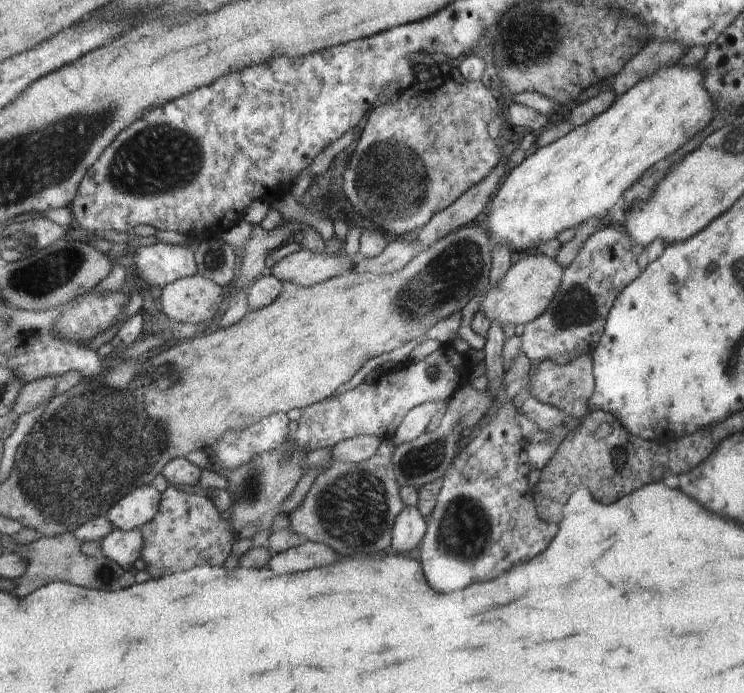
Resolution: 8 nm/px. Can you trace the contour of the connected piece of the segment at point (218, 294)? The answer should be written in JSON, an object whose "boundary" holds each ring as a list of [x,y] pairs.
{"boundary":[[[196,273],[163,288],[163,311],[188,326],[206,324],[218,312],[220,300],[224,302],[222,294],[221,285]]]}

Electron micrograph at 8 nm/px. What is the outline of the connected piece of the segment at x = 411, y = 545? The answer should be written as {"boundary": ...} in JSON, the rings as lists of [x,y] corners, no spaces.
{"boundary":[[[407,506],[394,524],[392,548],[403,554],[416,554],[427,529],[427,521],[415,506]]]}

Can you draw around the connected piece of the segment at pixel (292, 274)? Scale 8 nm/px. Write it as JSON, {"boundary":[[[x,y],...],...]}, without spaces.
{"boundary":[[[302,249],[276,263],[269,263],[267,272],[282,282],[312,286],[352,270],[351,258],[343,251],[339,254],[342,256],[329,256]]]}

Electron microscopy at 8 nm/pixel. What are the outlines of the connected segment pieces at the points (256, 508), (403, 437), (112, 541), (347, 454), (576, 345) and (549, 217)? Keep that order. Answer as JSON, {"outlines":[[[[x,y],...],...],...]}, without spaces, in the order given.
{"outlines":[[[[294,438],[284,440],[276,450],[266,452],[262,456],[252,458],[252,462],[228,470],[222,468],[218,462],[218,456],[214,454],[212,448],[205,448],[204,450],[197,450],[190,452],[186,460],[192,461],[200,468],[210,468],[217,474],[224,476],[228,482],[226,490],[232,496],[231,516],[229,518],[230,526],[238,532],[238,538],[250,538],[260,530],[272,530],[272,522],[278,514],[284,513],[282,506],[284,502],[290,498],[290,494],[294,492],[294,488],[298,486],[298,480],[304,474],[304,457],[308,454],[302,446],[298,446],[298,442],[294,442]]],[[[452,395],[444,398],[441,402],[426,402],[421,406],[414,407],[402,420],[401,426],[397,427],[392,443],[397,447],[399,444],[410,442],[424,434],[434,415],[439,412],[444,414],[448,410],[450,400],[452,400]]],[[[116,527],[102,541],[106,556],[121,564],[126,571],[134,570],[134,563],[144,556],[145,537],[142,529],[125,531]]],[[[354,436],[333,446],[333,459],[338,462],[362,462],[374,456],[381,443],[378,436]]],[[[603,226],[582,244],[576,258],[565,268],[562,286],[548,310],[524,326],[522,351],[531,362],[553,360],[564,366],[578,354],[593,356],[614,301],[640,274],[630,248],[629,235],[619,226]]],[[[684,64],[666,66],[656,74],[640,80],[626,94],[617,96],[614,104],[590,122],[573,128],[566,136],[537,148],[534,154],[525,157],[508,174],[505,183],[498,188],[488,210],[487,226],[493,242],[504,242],[511,252],[523,252],[538,248],[538,244],[556,240],[566,229],[584,224],[588,218],[604,218],[616,204],[622,192],[642,172],[646,172],[658,160],[676,152],[678,146],[686,144],[692,136],[706,128],[716,112],[716,104],[704,88],[704,76],[700,68],[686,68]]]]}

